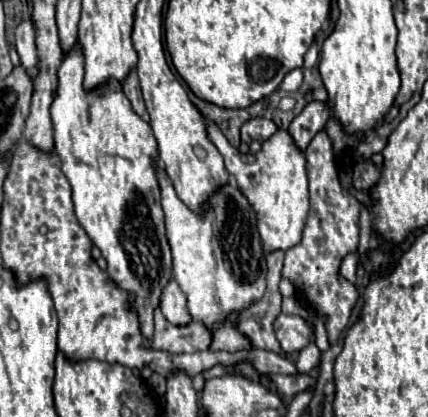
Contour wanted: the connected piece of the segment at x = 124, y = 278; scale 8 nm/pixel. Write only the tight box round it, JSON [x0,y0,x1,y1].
[50,43,172,339]

